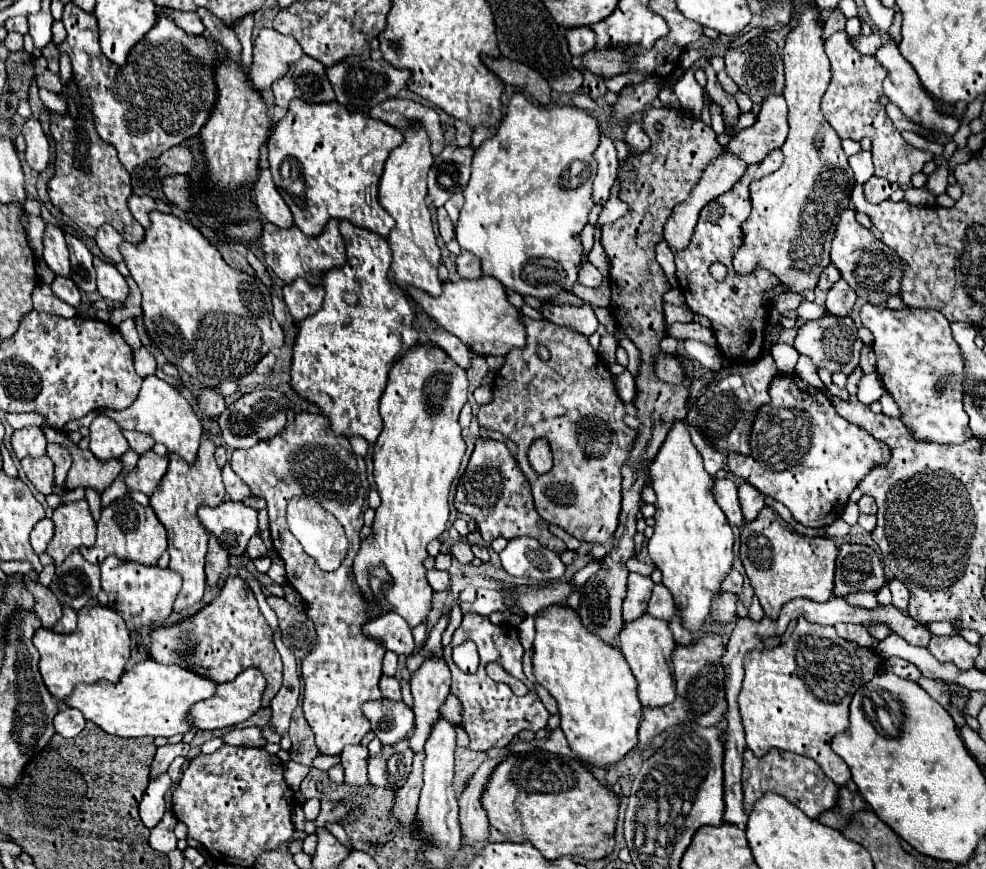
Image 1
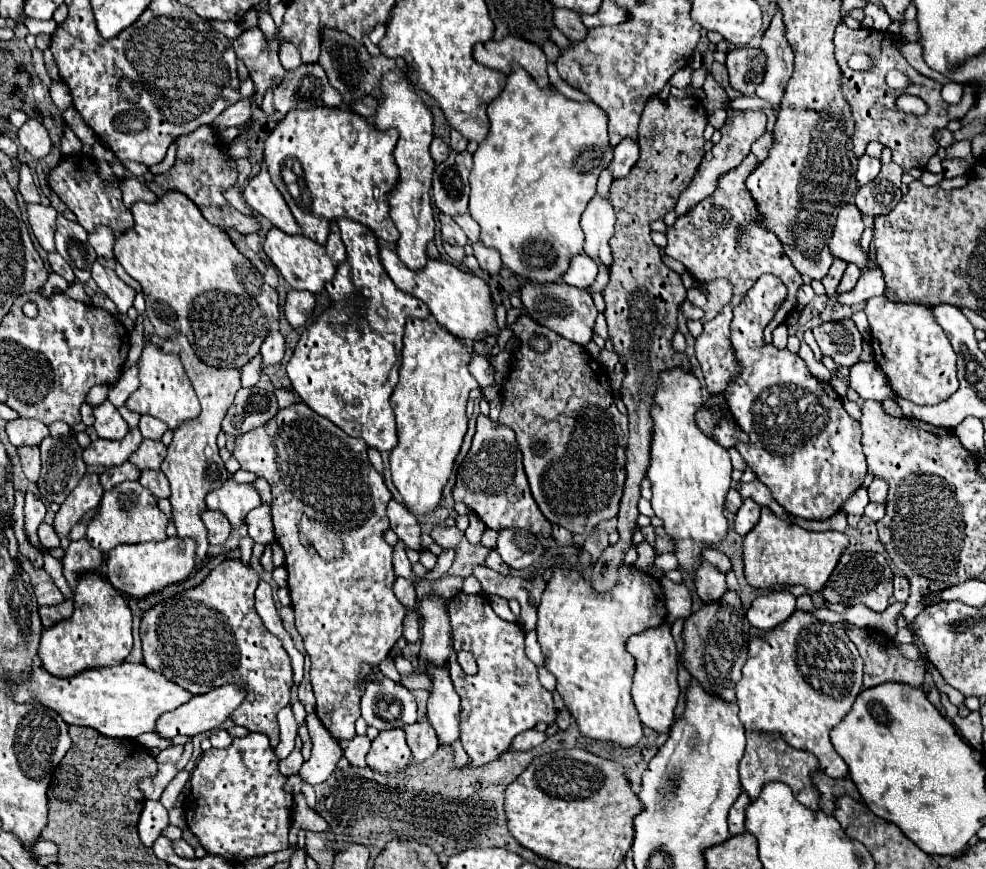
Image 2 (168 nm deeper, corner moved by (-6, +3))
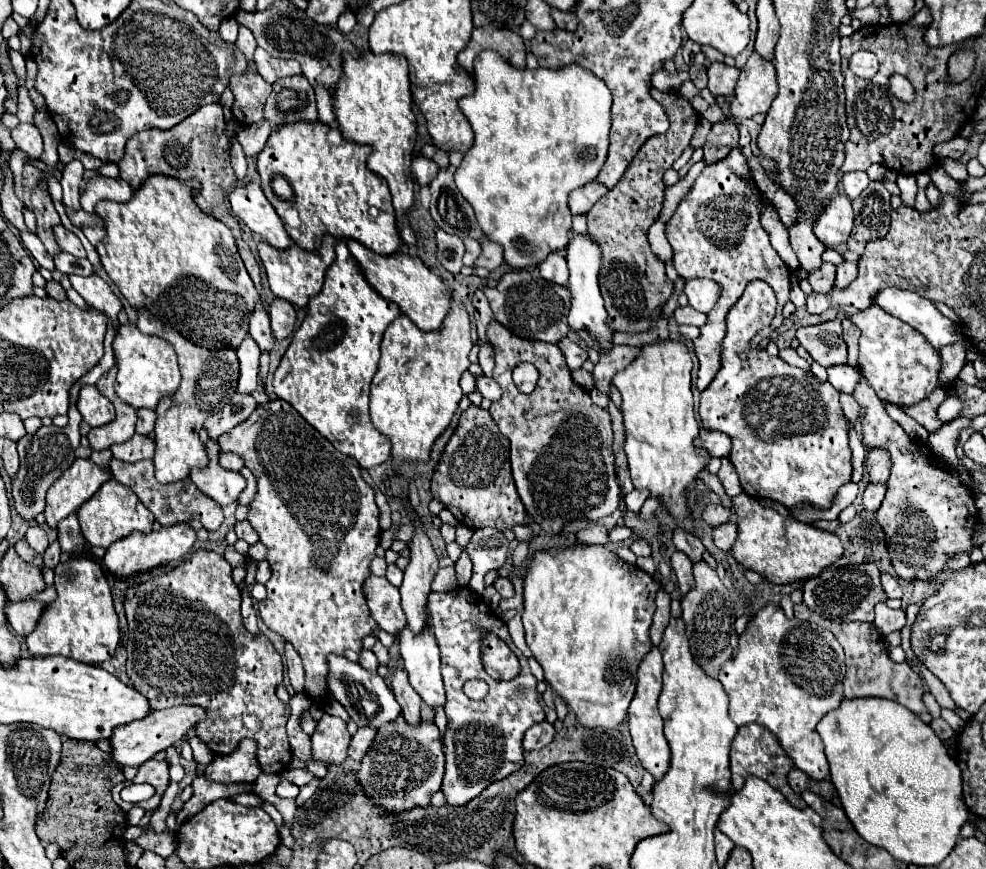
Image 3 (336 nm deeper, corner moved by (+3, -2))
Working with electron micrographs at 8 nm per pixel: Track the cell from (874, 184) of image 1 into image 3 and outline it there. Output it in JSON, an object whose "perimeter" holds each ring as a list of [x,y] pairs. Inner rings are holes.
{"perimeter":[[[871,181],[867,189],[853,199],[855,225],[853,237],[857,241],[869,241],[873,237],[885,237],[891,221],[891,193],[885,189],[883,181]]]}

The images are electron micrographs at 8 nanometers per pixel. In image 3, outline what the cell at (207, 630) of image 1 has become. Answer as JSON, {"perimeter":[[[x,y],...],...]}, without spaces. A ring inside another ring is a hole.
{"perimeter":[[[197,551],[193,553],[189,559],[185,559],[181,565],[177,565],[173,571],[155,577],[153,581],[141,583],[137,587],[131,587],[125,595],[125,613],[127,613],[127,621],[129,621],[129,639],[127,639],[127,675],[133,683],[133,687],[137,687],[153,705],[153,709],[165,709],[165,707],[173,707],[173,705],[201,705],[205,709],[209,709],[209,717],[201,723],[197,723],[197,737],[201,737],[213,753],[221,755],[221,753],[229,753],[237,747],[237,741],[241,741],[243,737],[253,737],[259,743],[259,751],[257,751],[257,761],[261,765],[261,769],[265,773],[281,773],[287,769],[289,761],[291,761],[291,747],[287,741],[287,733],[285,733],[285,723],[287,723],[287,707],[277,699],[275,691],[277,687],[283,683],[283,661],[281,655],[277,653],[277,649],[271,645],[271,641],[263,635],[263,633],[249,633],[243,625],[243,617],[241,617],[241,591],[237,589],[237,585],[231,579],[233,567],[231,563],[215,553],[215,551]]]}

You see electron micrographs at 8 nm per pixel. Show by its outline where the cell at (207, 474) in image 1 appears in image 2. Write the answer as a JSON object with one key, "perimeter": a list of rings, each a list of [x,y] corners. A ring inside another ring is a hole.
{"perimeter":[[[178,336],[178,354],[192,380],[192,386],[198,394],[202,410],[200,410],[198,418],[194,418],[190,424],[182,424],[182,428],[172,430],[172,442],[168,446],[168,454],[162,462],[160,470],[166,474],[170,488],[172,488],[172,496],[170,496],[172,514],[174,514],[172,522],[176,524],[178,536],[194,538],[198,542],[196,560],[198,560],[198,564],[202,564],[202,560],[206,558],[206,550],[208,550],[208,532],[206,532],[206,526],[200,516],[202,516],[202,510],[206,510],[206,502],[204,502],[206,494],[220,488],[230,476],[218,456],[216,436],[220,432],[220,422],[234,400],[236,390],[240,390],[240,370],[238,368],[222,368],[222,370],[208,368],[208,364],[202,364],[202,360],[198,360],[194,348],[190,348],[190,344],[184,336]]]}

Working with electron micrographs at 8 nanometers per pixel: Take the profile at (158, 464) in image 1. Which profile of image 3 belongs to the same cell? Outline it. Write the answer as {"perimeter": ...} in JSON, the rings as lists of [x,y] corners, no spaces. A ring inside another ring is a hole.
{"perimeter":[[[133,435],[131,441],[125,441],[125,445],[113,445],[113,457],[125,463],[137,463],[137,461],[145,461],[145,459],[153,459],[153,451],[155,451],[155,443],[149,437],[141,437],[141,435]]]}

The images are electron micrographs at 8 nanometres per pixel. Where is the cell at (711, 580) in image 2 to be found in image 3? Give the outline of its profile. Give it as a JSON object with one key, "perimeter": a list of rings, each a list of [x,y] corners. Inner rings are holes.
{"perimeter":[[[675,551],[673,557],[671,557],[671,567],[677,575],[677,583],[679,583],[679,589],[683,595],[687,595],[693,585],[695,585],[695,579],[693,579],[693,563],[689,561],[689,557],[685,557],[685,553],[681,551]]]}

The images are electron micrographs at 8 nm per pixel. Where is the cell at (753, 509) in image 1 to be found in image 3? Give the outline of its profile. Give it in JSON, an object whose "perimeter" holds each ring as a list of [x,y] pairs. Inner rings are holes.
{"perimeter":[[[735,521],[717,525],[715,531],[713,531],[713,541],[715,541],[715,545],[717,545],[719,549],[723,549],[723,551],[731,551],[735,537],[737,537],[737,523],[735,523]]]}

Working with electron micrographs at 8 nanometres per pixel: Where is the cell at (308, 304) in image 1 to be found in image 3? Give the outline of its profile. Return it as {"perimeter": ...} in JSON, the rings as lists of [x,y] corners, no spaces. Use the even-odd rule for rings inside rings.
{"perimeter":[[[275,299],[269,307],[269,317],[271,317],[271,331],[273,331],[275,339],[281,341],[289,333],[293,333],[295,323],[297,323],[297,313],[289,301]]]}

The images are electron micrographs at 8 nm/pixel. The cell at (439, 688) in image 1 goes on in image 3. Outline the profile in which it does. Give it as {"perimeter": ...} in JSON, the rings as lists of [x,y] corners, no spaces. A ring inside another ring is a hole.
{"perimeter":[[[417,523],[415,529],[417,533],[413,541],[409,543],[411,563],[405,569],[405,579],[399,591],[401,591],[401,603],[407,615],[409,629],[413,633],[421,633],[431,625],[427,599],[431,595],[431,583],[439,565],[437,565],[437,557],[431,547],[431,541],[425,535],[421,523]]]}

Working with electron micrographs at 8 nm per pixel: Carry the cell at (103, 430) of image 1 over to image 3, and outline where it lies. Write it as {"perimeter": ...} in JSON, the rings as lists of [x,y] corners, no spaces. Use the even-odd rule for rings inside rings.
{"perimeter":[[[95,385],[81,387],[77,407],[83,419],[89,423],[89,427],[103,427],[115,419],[113,403],[107,397],[103,397]]]}

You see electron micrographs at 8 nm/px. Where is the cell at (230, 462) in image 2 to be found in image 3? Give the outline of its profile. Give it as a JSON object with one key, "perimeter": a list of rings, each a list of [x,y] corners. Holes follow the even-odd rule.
{"perimeter":[[[221,453],[219,461],[221,461],[219,465],[223,469],[229,469],[229,471],[239,471],[243,467],[243,459],[239,455],[235,455],[235,453]]]}

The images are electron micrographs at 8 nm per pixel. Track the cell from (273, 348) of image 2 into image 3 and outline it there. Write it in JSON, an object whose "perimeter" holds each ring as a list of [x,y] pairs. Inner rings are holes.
{"perimeter":[[[257,307],[253,311],[253,317],[249,321],[249,335],[259,345],[261,351],[269,353],[275,347],[275,337],[273,337],[271,327],[269,327],[269,315],[263,307]]]}

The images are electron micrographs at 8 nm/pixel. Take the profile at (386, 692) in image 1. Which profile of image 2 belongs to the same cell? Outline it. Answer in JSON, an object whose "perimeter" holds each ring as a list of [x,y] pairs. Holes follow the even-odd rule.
{"perimeter":[[[386,658],[386,660],[380,664],[380,672],[382,672],[386,678],[390,678],[390,680],[394,680],[394,682],[400,682],[400,674],[398,674],[398,670],[394,668],[394,662],[392,662],[392,658]]]}

